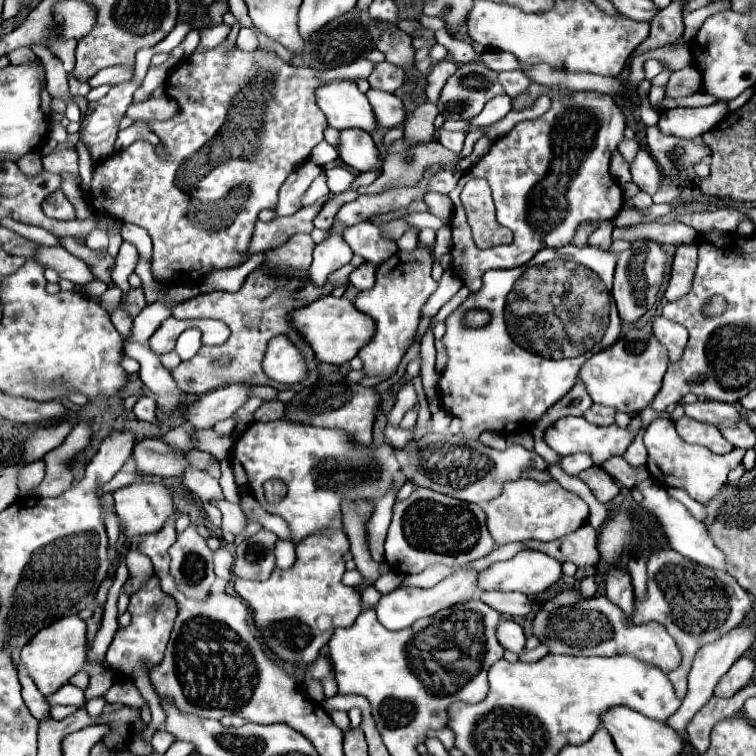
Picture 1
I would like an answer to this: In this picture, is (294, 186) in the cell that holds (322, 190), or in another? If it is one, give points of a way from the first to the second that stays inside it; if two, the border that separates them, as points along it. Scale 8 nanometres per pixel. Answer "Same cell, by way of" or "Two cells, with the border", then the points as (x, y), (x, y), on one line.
Two cells, with the border (303, 208), (302, 199), (304, 194), (306, 194), (306, 191), (308, 190), (312, 182), (321, 174), (321, 171), (324, 170)

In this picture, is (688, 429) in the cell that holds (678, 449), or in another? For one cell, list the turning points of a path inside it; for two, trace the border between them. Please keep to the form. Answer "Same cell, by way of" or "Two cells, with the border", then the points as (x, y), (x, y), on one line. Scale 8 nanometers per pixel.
Two cells, with the border (675, 422), (677, 433), (690, 444), (705, 446), (712, 452), (721, 455), (729, 455), (735, 449)

